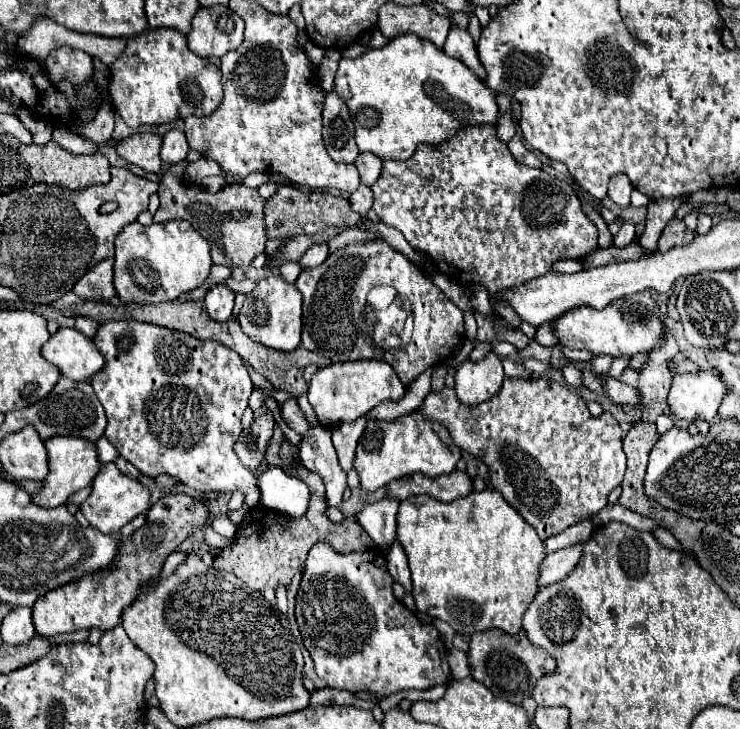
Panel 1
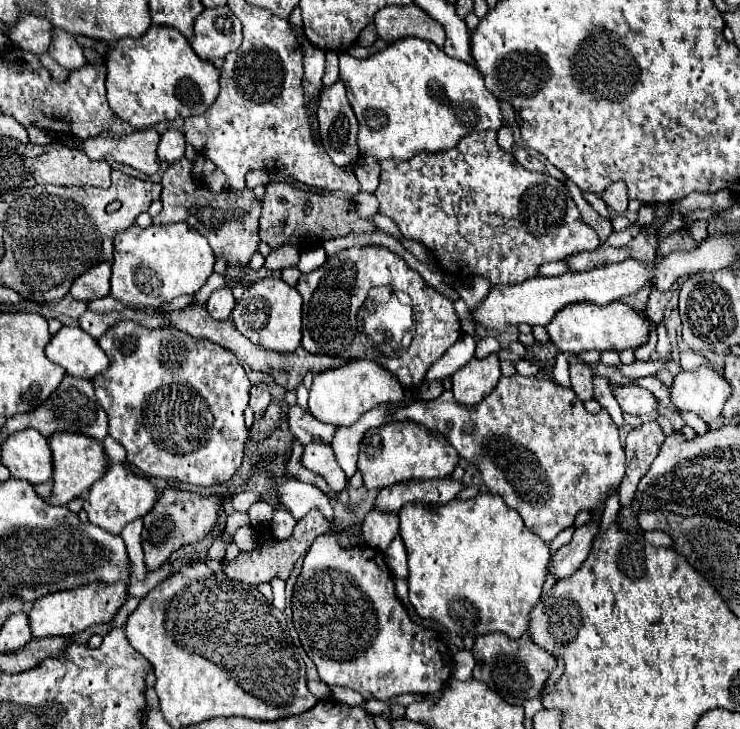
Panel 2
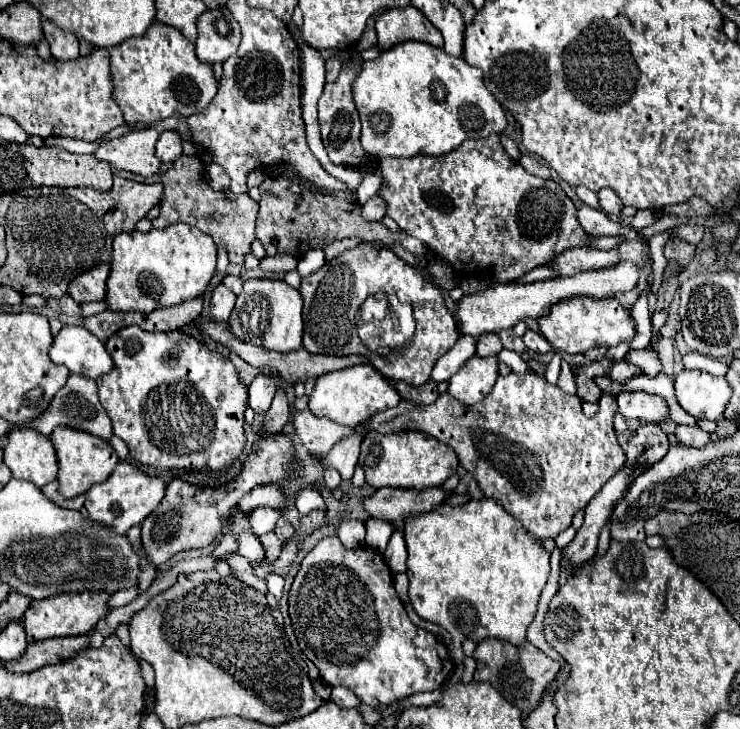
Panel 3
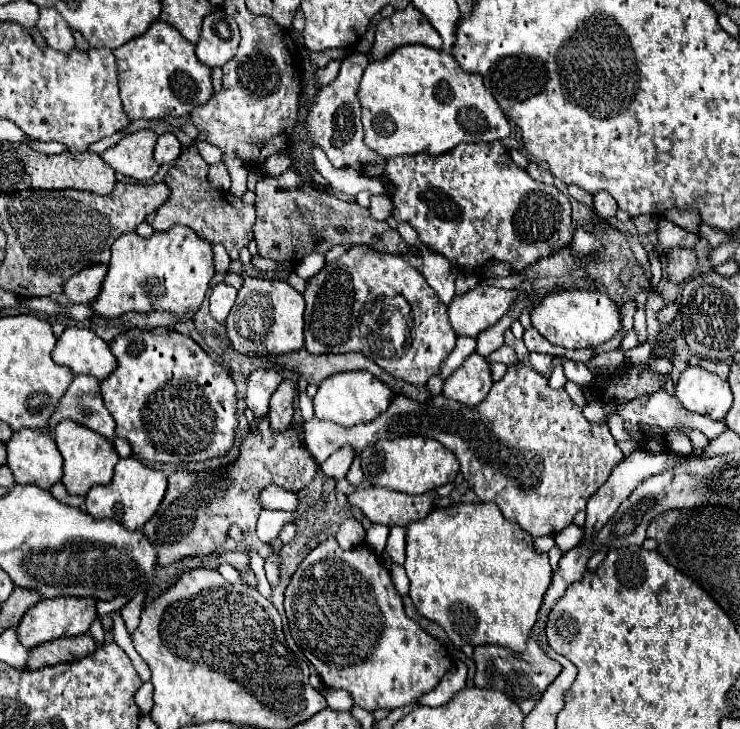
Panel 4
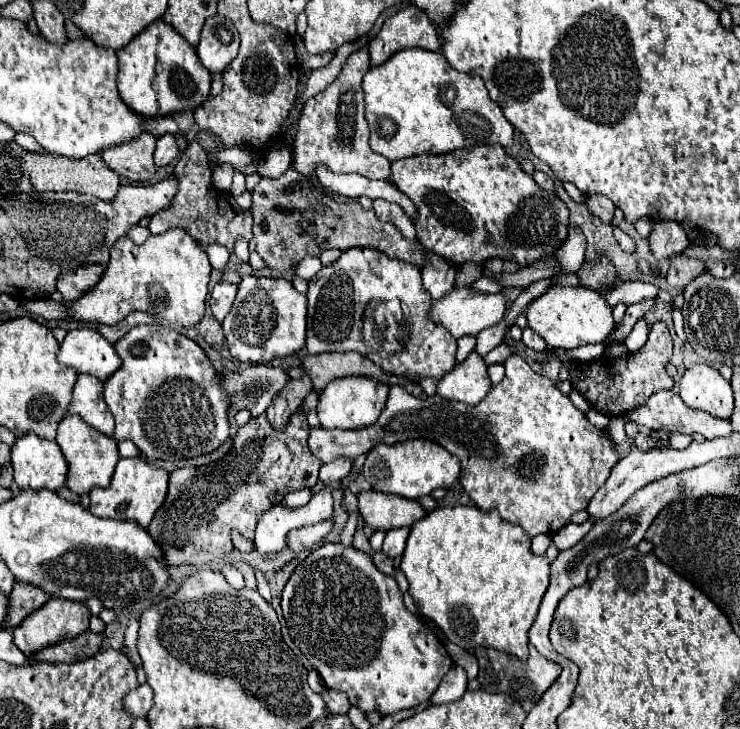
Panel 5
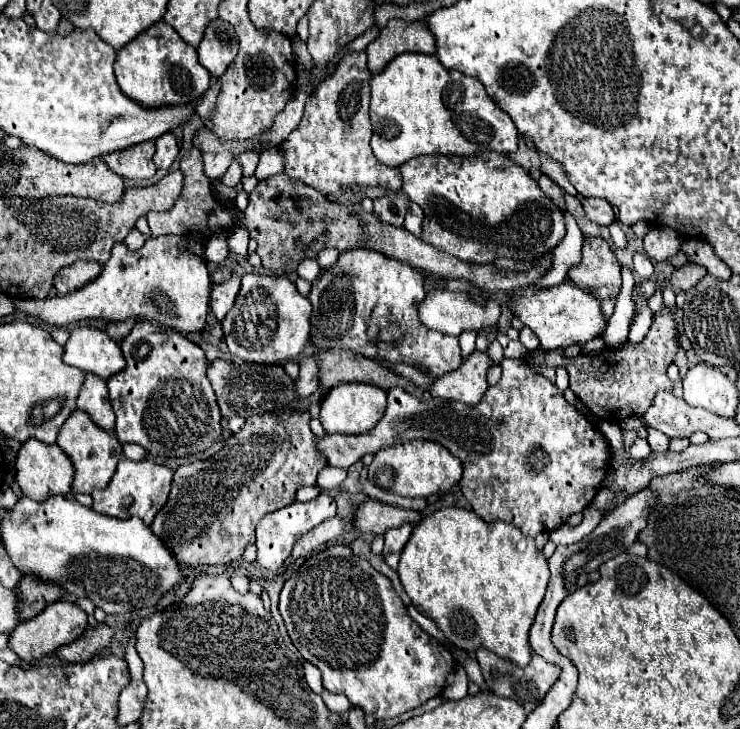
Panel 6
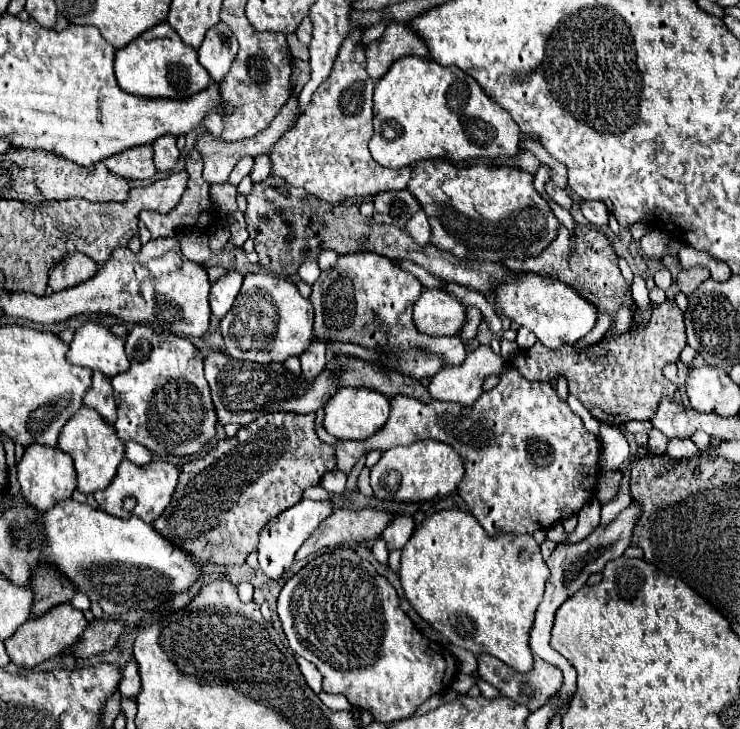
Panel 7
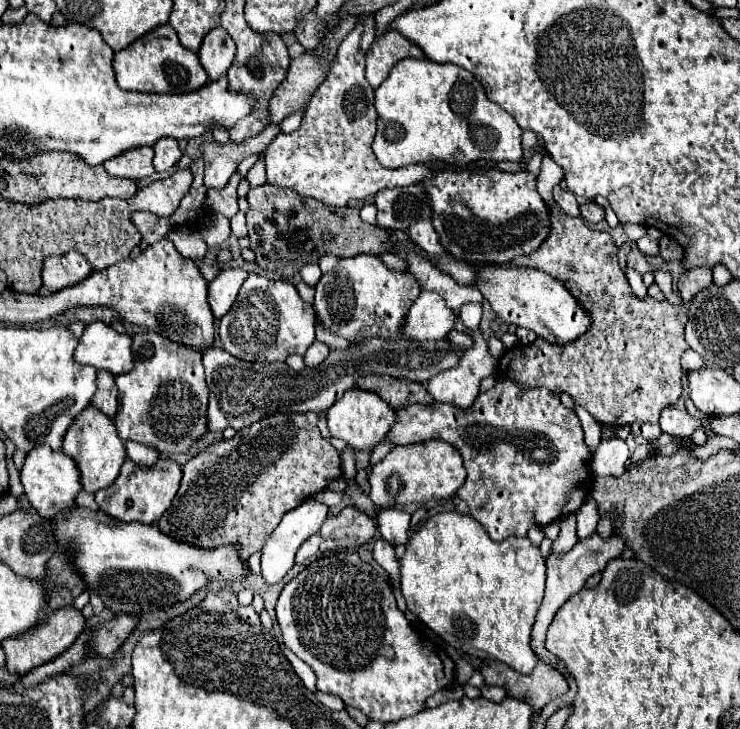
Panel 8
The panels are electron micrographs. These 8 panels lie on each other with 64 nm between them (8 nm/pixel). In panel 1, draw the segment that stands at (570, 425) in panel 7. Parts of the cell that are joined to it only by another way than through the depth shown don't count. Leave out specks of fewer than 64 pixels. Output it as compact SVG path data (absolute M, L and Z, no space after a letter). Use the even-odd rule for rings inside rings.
M506 378L498 396L474 408L464 406L458 400L454 388L444 386L440 392L430 392L420 410L432 420L438 420L442 426L446 426L454 442L462 450L488 464L492 488L498 490L506 498L506 502L522 514L522 518L536 530L542 540L598 514L608 504L608 494L622 482L626 472L622 430L616 418L610 412L594 418L576 392L548 378ZM288 398L286 402L282 402L280 410L282 410L282 418L284 418L284 422L286 422L292 430L296 430L300 436L304 436L306 430L308 430L310 426L308 426L308 422L306 422L304 412L302 412L300 406L296 404L296 398Z

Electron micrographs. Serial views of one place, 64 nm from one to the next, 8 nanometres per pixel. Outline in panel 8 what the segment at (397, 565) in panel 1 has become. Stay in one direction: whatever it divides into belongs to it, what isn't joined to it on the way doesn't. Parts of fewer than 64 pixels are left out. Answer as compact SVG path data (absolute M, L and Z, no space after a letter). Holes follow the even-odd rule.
M382 510L378 514L378 530L380 536L392 546L406 544L410 538L410 514L402 510Z

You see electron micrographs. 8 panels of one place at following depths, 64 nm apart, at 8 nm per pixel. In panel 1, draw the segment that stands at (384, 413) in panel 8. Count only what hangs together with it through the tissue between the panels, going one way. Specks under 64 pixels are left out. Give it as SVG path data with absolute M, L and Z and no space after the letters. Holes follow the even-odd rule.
M362 360L362 362L336 362L326 368L318 368L308 384L308 400L324 426L334 426L338 422L354 422L356 418L368 414L380 402L402 400L406 388L398 380L396 372L386 362Z

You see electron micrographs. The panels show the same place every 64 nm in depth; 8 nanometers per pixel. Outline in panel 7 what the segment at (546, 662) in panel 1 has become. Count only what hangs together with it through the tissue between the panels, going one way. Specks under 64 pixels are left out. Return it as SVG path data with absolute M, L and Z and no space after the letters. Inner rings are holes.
M478 654L476 658L478 658L478 672L488 684L492 684L496 690L500 690L502 696L506 696L506 698L510 698L510 700L514 700L518 704L524 704L532 712L538 710L540 706L544 706L546 700L550 696L554 696L562 686L562 672L556 666L544 662L542 658L534 660L532 670L526 672L526 674L514 672L510 666L506 666L502 660L498 660L498 658L490 656L490 654Z

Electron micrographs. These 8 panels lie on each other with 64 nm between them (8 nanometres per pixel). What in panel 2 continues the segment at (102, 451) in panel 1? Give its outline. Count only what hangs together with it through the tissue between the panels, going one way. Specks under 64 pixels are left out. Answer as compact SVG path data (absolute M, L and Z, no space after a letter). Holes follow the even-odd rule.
M106 436L104 440L102 440L102 448L104 448L104 454L106 454L106 458L108 458L108 462L112 462L112 464L122 464L124 460L126 460L126 452L124 452L124 448L114 440L114 438L110 438L110 436Z

